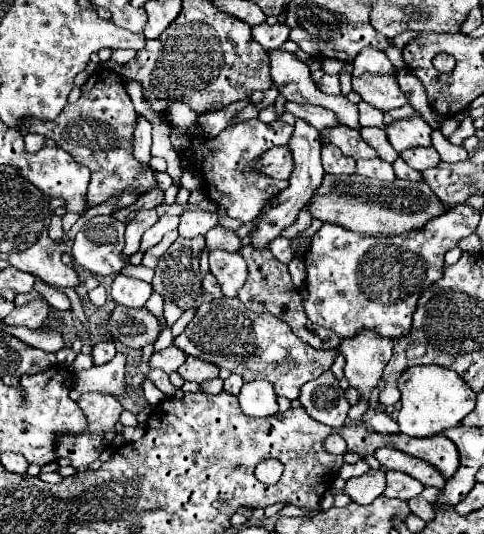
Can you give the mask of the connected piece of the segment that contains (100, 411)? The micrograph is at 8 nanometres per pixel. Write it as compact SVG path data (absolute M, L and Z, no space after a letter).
M81 394L77 404L87 418L87 428L77 438L59 438L57 440L57 460L67 460L73 468L89 466L93 460L99 458L99 454L107 446L111 446L113 438L117 436L115 424L119 422L119 416L123 412L123 406L119 404L119 400L115 400L113 396L103 396L103 394Z

